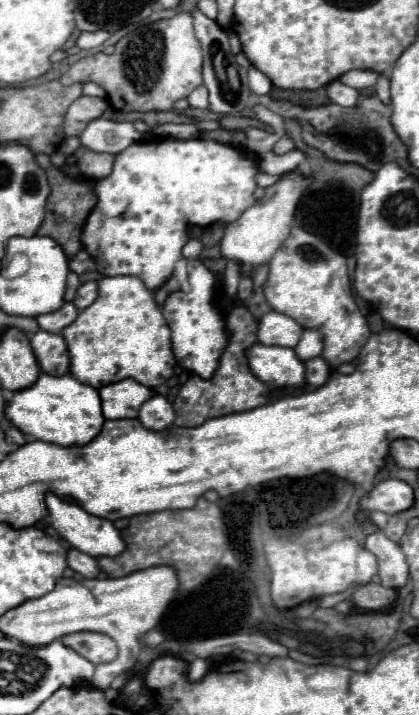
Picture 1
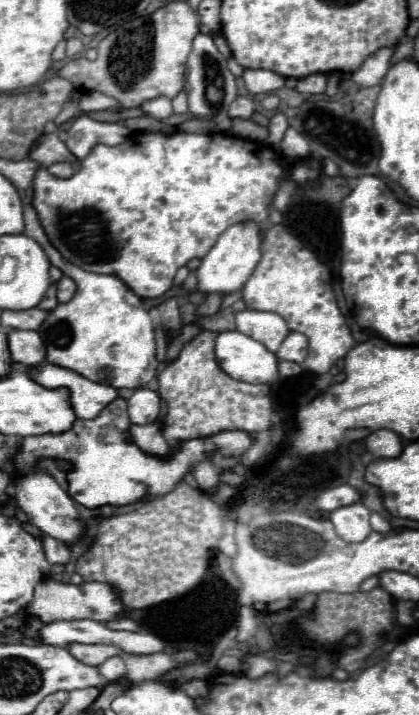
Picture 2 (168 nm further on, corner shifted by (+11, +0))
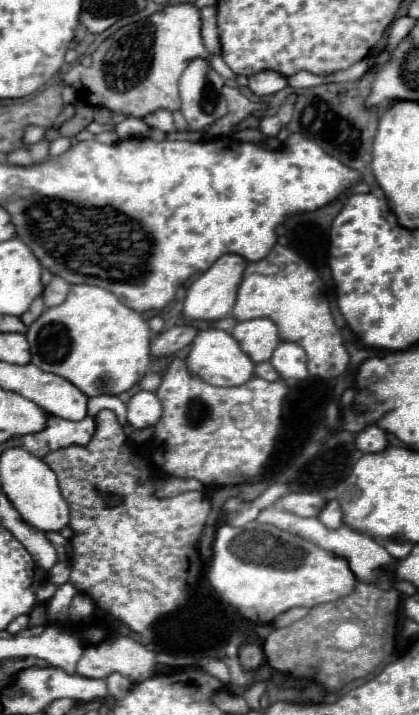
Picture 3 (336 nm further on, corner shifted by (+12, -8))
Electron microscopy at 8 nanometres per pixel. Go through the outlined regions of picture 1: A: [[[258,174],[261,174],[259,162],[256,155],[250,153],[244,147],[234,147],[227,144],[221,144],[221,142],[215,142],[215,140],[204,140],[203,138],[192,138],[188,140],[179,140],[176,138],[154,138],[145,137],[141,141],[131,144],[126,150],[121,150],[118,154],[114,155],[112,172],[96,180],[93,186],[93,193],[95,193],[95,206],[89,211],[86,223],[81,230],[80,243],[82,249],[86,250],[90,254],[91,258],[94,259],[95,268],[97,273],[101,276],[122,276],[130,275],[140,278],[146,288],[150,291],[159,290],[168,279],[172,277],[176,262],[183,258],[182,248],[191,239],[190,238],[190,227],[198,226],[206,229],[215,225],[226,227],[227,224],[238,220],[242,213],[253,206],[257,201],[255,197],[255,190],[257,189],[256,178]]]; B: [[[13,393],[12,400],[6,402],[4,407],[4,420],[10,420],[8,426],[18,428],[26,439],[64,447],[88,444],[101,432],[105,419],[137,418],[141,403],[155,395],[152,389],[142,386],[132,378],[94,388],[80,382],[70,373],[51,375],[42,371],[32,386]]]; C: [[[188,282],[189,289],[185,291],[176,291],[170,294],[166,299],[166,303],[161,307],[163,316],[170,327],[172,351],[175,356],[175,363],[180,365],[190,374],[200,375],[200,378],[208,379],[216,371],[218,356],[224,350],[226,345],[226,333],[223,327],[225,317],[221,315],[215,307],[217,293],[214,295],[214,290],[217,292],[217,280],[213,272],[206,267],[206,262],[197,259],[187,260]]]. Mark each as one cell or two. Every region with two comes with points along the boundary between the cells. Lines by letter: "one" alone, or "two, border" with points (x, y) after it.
A: one
B: two, border (97, 388), (96, 394), (99, 397), (100, 412), (105, 418)
C: one

